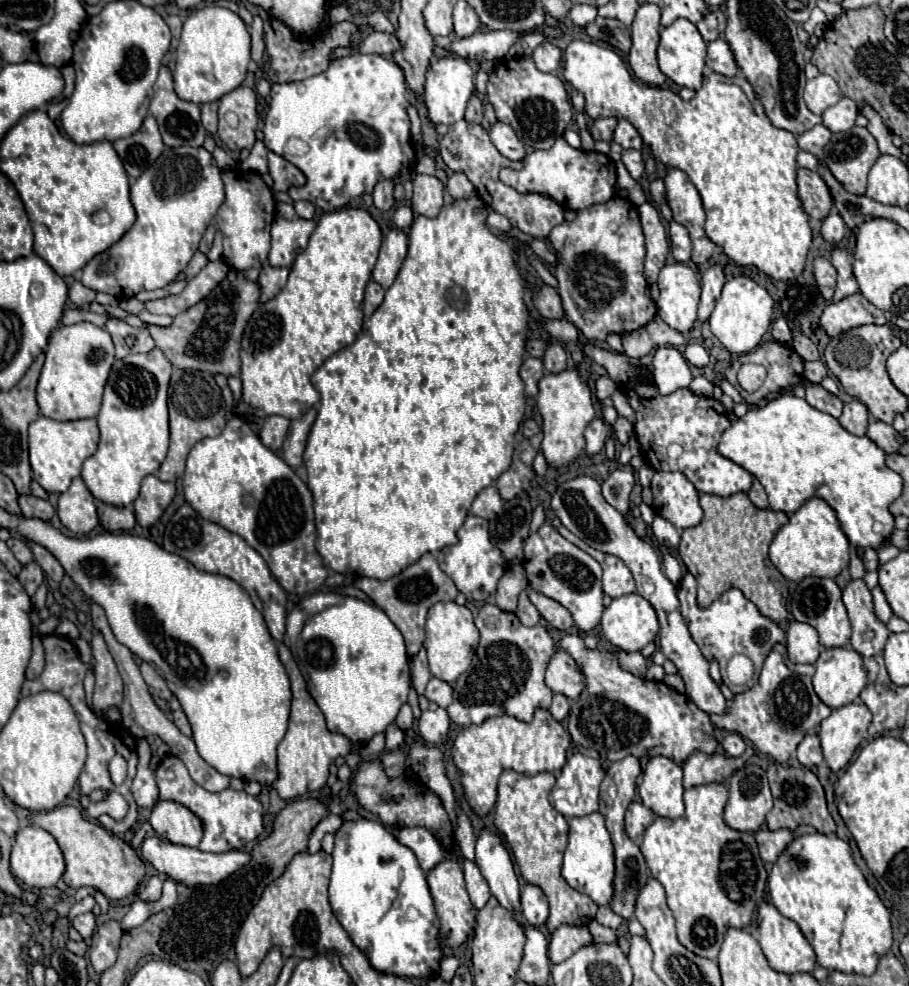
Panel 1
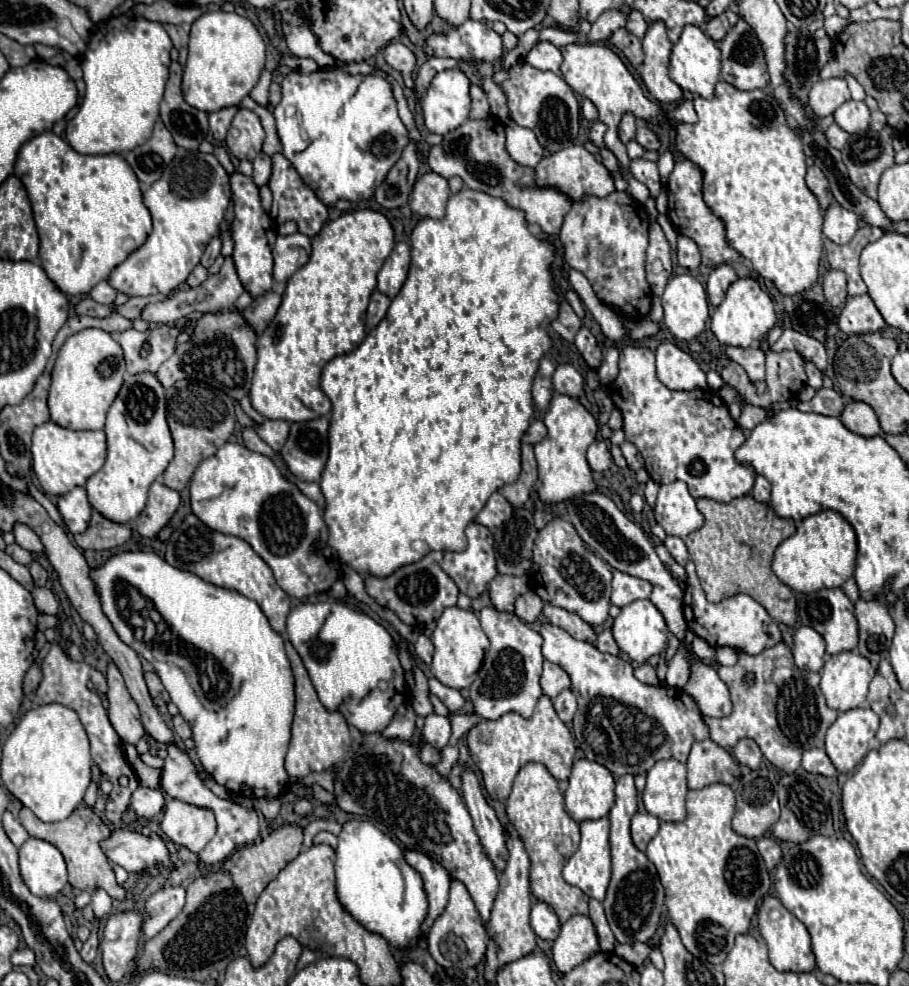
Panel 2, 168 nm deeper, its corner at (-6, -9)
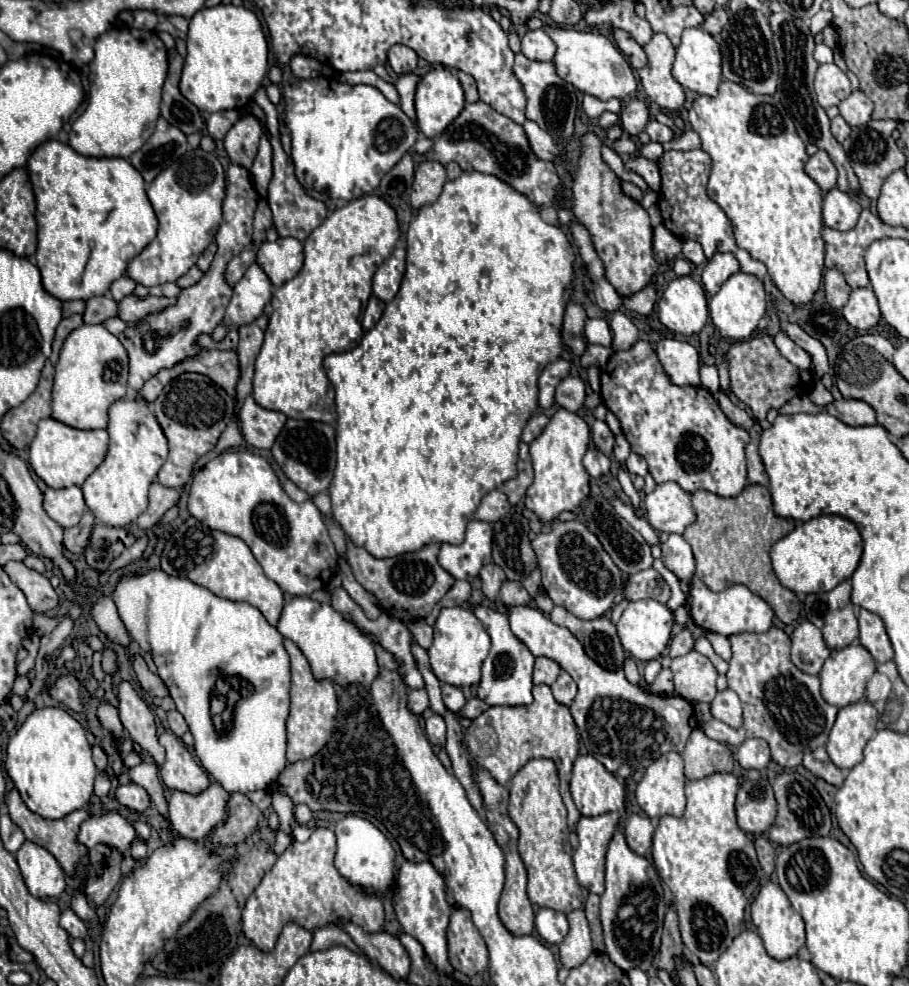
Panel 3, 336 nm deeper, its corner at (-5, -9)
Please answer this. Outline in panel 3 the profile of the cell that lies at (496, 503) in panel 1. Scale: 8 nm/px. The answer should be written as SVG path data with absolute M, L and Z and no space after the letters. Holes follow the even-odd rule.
M495 489L495 491L487 493L487 495L481 499L481 503L479 503L477 511L475 511L475 517L477 517L479 521L495 523L495 521L499 521L501 517L505 517L507 511L509 511L509 501L507 501L505 493Z

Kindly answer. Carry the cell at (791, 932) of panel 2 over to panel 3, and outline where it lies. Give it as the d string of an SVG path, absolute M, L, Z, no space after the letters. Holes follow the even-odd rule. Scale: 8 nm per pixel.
M767 883L761 887L759 895L751 903L751 919L765 943L769 957L773 957L777 961L795 957L799 953L799 949L805 945L805 923L803 923L801 915L791 907L789 899L785 897L785 893L781 891L781 887L777 883Z

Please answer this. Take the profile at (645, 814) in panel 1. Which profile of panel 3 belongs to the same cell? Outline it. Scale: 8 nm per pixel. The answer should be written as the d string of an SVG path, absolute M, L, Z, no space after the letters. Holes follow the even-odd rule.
M629 815L625 821L625 837L627 837L627 845L637 853L637 855L645 855L647 849L651 847L651 837L653 837L653 823L649 817L643 815Z

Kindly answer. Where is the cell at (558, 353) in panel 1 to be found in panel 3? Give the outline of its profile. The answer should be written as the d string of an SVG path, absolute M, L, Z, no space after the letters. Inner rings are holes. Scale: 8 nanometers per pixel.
M563 377L555 391L555 401L567 411L577 411L585 401L585 383L581 377Z

